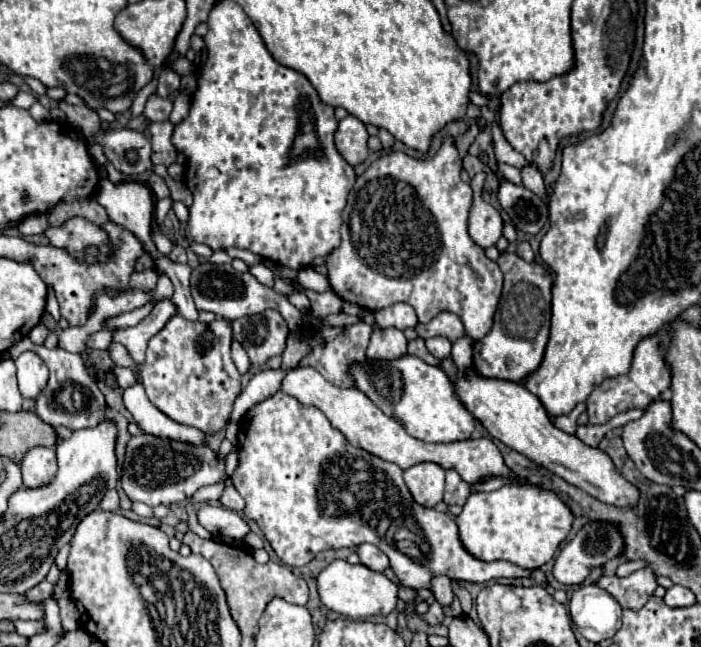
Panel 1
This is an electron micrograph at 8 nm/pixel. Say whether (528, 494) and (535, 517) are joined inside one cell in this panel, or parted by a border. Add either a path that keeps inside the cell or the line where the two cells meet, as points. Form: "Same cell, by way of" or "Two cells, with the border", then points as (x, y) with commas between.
Same cell, by way of (534, 516)

